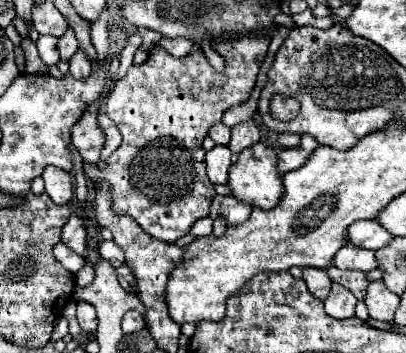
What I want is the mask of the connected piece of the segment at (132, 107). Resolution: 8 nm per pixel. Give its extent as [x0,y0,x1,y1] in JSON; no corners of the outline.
[88,34,270,242]

